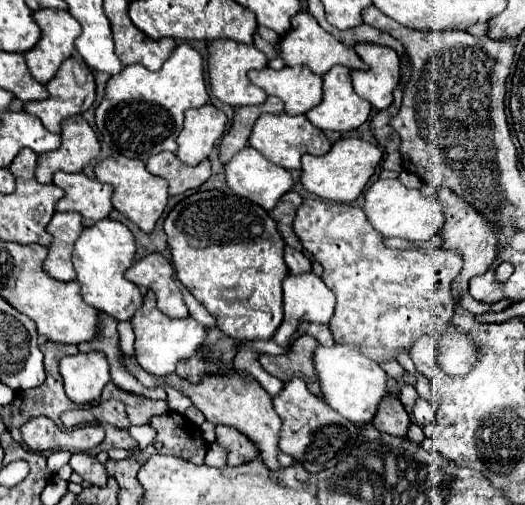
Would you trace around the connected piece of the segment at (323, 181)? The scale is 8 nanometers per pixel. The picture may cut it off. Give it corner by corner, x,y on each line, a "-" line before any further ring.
348,137
340,139
332,145
332,149
326,155
304,155
302,157
302,177
300,183
304,185
306,191
318,195
324,201
334,201
334,203
352,203
356,197
364,191
368,179
372,177
376,165
382,159
382,151
362,139

